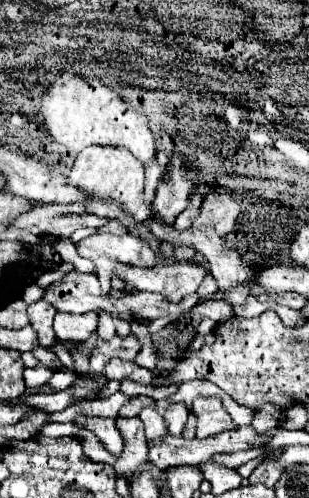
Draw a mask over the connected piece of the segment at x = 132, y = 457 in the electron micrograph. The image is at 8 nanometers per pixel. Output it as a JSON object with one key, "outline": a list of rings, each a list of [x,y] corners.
{"outline":[[[117,418],[117,428],[123,436],[123,454],[119,458],[113,458],[111,464],[121,474],[133,474],[141,472],[145,468],[151,468],[151,462],[147,458],[147,438],[143,432],[143,422],[135,418]]]}

